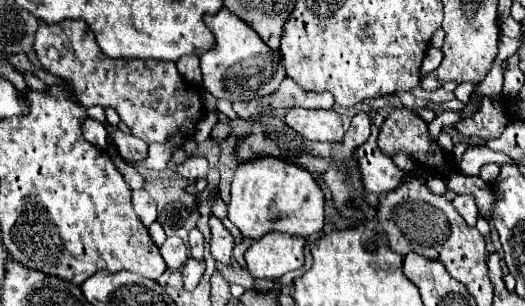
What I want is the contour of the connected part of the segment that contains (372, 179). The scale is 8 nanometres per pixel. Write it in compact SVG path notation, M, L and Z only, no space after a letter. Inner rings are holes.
M369 111L368 114L371 118L372 130L368 142L356 150L356 162L362 174L364 188L374 194L384 194L400 184L402 170L398 170L394 162L384 152L378 150L379 130L373 122L376 112Z

